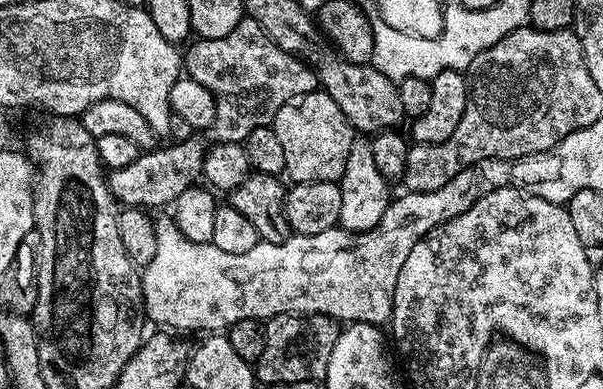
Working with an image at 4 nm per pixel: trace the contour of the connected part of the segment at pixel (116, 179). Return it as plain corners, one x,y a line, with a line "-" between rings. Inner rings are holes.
188,135
185,141
172,145
169,149
153,148
141,152
130,167
113,169
108,175
109,193
124,207
143,207
145,210
160,209
163,205
171,206
182,195
182,191
193,188
195,177
201,176
204,168
206,145
199,141
199,136

